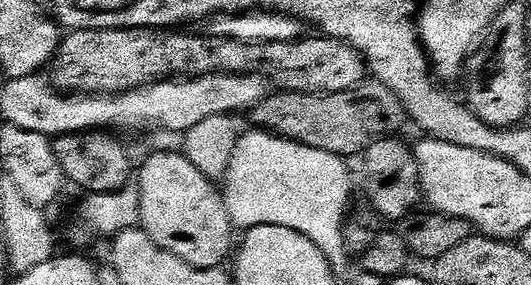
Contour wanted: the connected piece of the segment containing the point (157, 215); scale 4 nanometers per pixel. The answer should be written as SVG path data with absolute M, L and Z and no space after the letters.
M181 151L158 152L146 160L142 173L138 176L136 187L140 194L140 227L148 233L152 242L168 250L176 258L188 262L194 268L222 268L231 259L236 244L236 229L228 218L226 202L221 191L216 189L215 181L209 180Z

